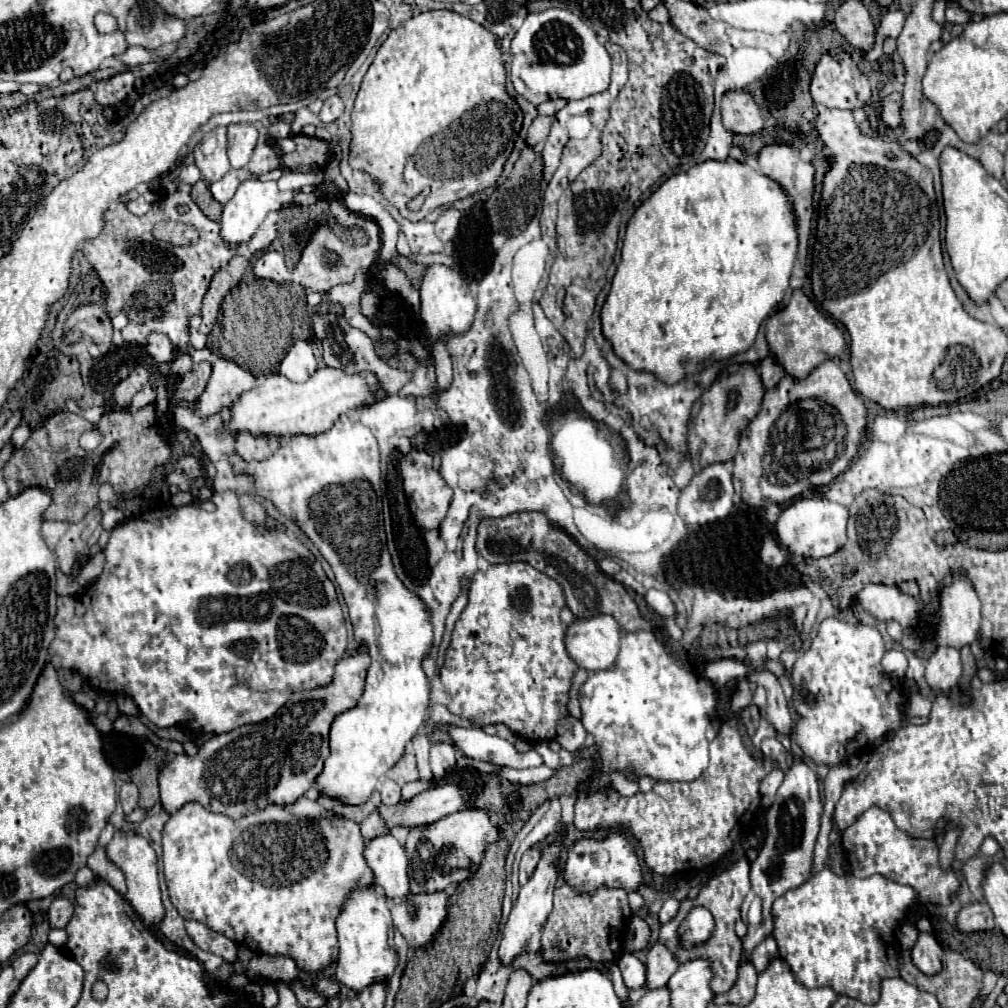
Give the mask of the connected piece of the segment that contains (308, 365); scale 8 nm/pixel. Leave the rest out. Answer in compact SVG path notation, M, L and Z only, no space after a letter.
M295 341L279 365L279 373L289 381L305 381L317 369L317 359L307 341Z

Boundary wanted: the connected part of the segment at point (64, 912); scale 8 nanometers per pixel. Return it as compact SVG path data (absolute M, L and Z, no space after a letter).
M57 897L49 907L51 927L67 927L71 917L73 917L73 903L67 897Z

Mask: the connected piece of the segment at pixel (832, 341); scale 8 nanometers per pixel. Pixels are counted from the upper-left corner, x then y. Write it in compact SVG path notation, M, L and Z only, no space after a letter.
M801 289L793 291L793 297L785 309L769 317L765 335L769 341L771 353L785 367L787 375L799 377L799 379L807 377L819 363L841 357L847 347L843 331L831 319L827 319Z

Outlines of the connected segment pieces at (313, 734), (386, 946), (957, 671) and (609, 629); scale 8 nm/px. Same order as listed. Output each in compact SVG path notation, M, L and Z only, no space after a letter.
M361 647L359 653L337 663L331 685L295 693L267 721L215 735L201 745L195 757L177 755L159 775L163 809L175 813L181 805L199 801L207 811L239 819L271 803L293 805L321 775L329 757L329 727L337 715L353 709L361 699L367 667L369 655Z
M375 887L357 889L347 897L347 903L337 919L339 933L339 961L335 977L351 991L363 991L373 983L385 983L393 975L399 957L393 945L393 921L383 895Z
M937 647L925 671L925 679L933 691L949 689L961 679L961 653L955 647Z
M611 615L575 619L567 625L565 647L569 657L587 671L609 669L619 653L621 627Z

